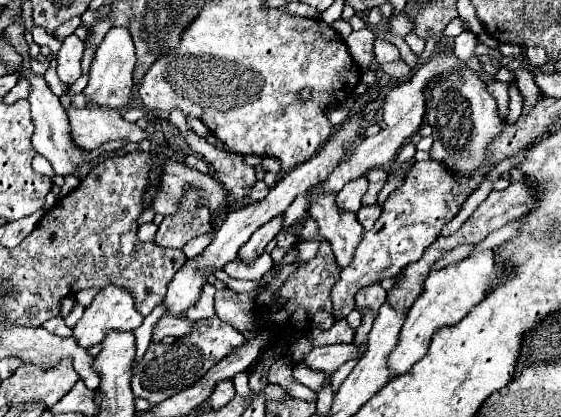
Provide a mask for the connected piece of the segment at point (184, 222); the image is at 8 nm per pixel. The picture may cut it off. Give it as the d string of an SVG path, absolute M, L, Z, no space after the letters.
M186 190L178 204L178 212L164 216L156 232L156 244L162 248L182 248L194 236L212 232L210 210L200 204L198 190Z

